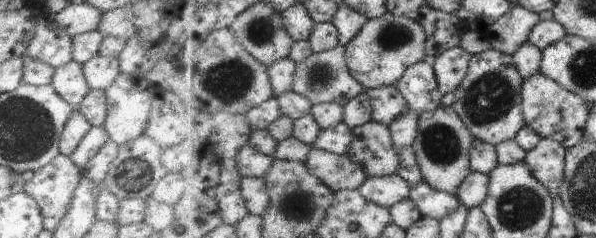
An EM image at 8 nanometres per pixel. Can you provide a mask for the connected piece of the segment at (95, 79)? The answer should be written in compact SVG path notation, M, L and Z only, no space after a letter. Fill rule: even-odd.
M96 54L82 67L89 88L96 91L107 90L121 73L117 58L101 54Z

